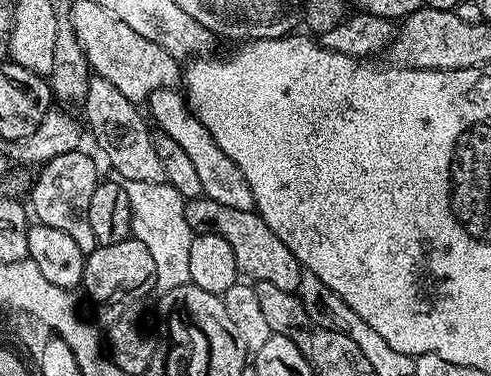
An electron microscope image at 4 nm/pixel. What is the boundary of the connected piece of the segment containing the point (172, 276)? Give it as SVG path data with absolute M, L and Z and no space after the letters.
M165 180L160 182L127 182L121 183L128 196L130 205L130 232L133 238L140 240L156 264L154 290L165 292L180 288L190 282L188 272L188 248L192 248L194 234L186 220L186 202L169 186Z

